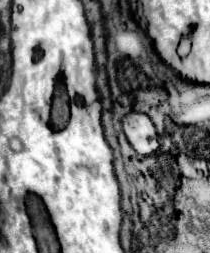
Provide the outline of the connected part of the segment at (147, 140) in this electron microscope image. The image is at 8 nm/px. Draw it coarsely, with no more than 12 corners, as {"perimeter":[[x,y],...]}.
{"perimeter":[[129,113],[123,131],[139,155],[157,153],[159,135],[145,113]]}

